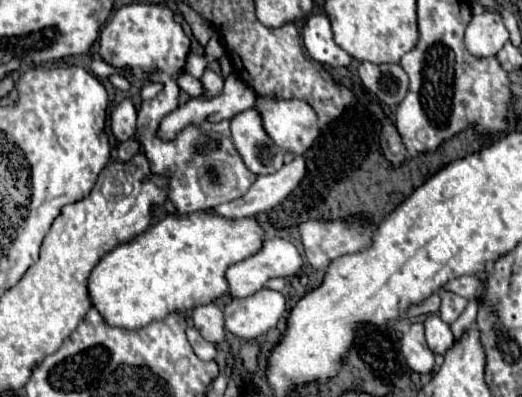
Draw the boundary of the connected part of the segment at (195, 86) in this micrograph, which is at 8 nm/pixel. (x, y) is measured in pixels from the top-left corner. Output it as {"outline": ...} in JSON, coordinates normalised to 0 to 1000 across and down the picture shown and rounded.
{"outline":[[[349,184],[341,202],[345,224],[356,232],[366,244],[387,244],[391,237],[389,217],[385,204],[364,186]]]}

